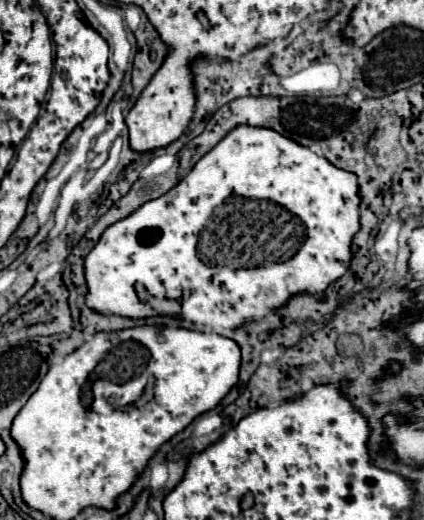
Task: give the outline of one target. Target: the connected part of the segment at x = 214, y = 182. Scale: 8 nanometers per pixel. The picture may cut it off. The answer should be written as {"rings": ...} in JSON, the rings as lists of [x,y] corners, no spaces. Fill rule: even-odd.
{"rings":[[[236,127],[216,147],[212,147],[174,189],[170,189],[166,195],[162,195],[162,197],[158,197],[154,201],[144,203],[130,217],[114,223],[112,227],[108,227],[104,231],[104,235],[100,237],[96,247],[88,253],[86,263],[84,263],[84,267],[86,267],[86,283],[88,283],[86,305],[90,309],[94,309],[94,311],[100,311],[100,313],[114,313],[114,315],[122,315],[122,317],[130,317],[130,319],[150,317],[150,305],[144,303],[136,295],[136,283],[142,283],[144,289],[150,295],[160,297],[160,299],[182,301],[184,291],[188,291],[192,301],[194,301],[192,303],[194,305],[192,321],[196,325],[212,329],[212,331],[226,329],[226,327],[232,329],[232,327],[242,325],[244,321],[262,319],[270,309],[282,307],[294,293],[306,293],[306,291],[308,293],[322,293],[330,283],[334,283],[338,277],[342,277],[346,273],[346,269],[350,265],[350,259],[352,259],[352,253],[350,253],[352,237],[360,229],[358,207],[360,207],[360,197],[358,197],[356,175],[334,167],[322,155],[312,153],[308,147],[302,147],[302,145],[294,143],[292,139],[282,137],[280,133],[276,133],[272,129]]]}

